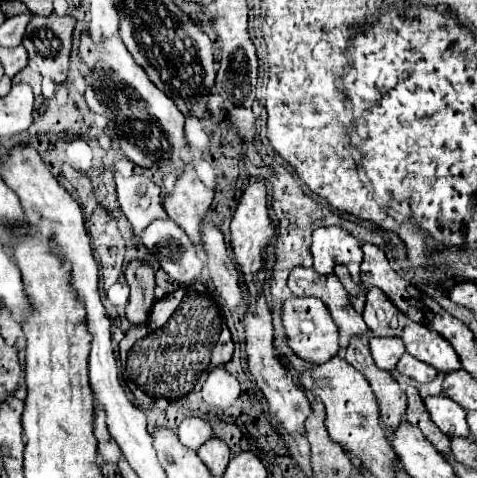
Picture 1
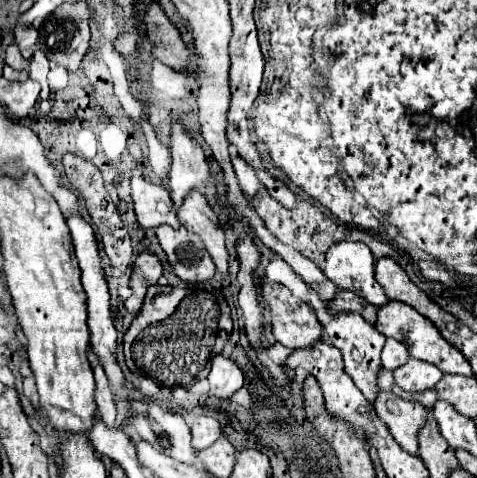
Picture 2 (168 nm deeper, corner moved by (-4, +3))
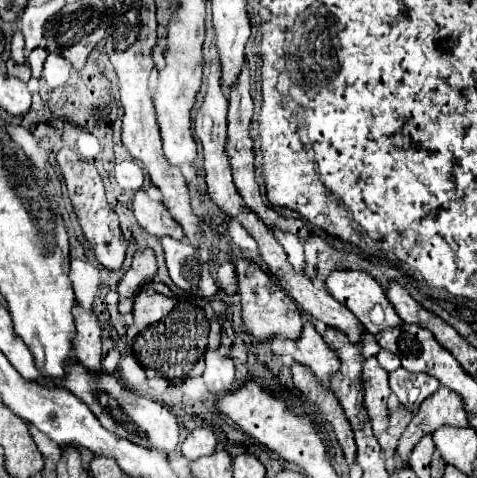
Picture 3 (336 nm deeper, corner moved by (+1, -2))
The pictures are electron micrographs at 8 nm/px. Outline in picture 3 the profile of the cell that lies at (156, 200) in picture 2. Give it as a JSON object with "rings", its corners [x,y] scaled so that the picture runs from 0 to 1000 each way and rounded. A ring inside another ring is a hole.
{"rings":[[[287,402],[279,435],[283,435],[287,464],[312,490],[321,490],[321,494],[342,490],[342,494],[358,494],[367,502],[384,502],[384,494],[388,494],[384,477],[367,460],[350,456],[350,452],[358,452],[358,444],[350,444],[342,423],[312,414],[308,402]]]}

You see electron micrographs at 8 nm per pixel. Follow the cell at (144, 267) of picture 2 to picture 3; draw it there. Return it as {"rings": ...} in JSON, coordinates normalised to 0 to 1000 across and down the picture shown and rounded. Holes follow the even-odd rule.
{"rings":[[[317,519],[291,523],[279,536],[279,552],[266,565],[266,573],[254,582],[245,607],[249,607],[249,653],[270,657],[279,649],[279,623],[296,607],[296,598],[312,594],[329,569],[325,527]]]}

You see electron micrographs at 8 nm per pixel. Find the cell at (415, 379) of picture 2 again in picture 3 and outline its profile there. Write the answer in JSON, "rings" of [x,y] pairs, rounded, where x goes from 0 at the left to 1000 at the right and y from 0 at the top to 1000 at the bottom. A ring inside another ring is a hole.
{"rings":[[[836,770],[816,782],[816,803],[824,824],[836,833],[836,841],[862,858],[874,862],[883,841],[899,828],[908,828],[920,812],[920,799],[899,782],[866,782],[849,770]]]}

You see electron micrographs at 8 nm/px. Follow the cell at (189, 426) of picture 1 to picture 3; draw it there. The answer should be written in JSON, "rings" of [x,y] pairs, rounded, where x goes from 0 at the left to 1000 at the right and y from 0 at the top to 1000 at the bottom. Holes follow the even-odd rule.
{"rings":[[[413,895],[384,921],[379,941],[392,962],[413,962],[421,954],[438,954],[442,946],[451,946],[451,933],[455,933],[451,908],[434,895]]]}

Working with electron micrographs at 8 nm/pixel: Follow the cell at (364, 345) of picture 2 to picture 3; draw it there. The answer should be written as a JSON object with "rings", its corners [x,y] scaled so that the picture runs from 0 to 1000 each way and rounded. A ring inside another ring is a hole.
{"rings":[[[786,749],[761,757],[761,808],[765,808],[765,849],[774,858],[782,904],[786,912],[795,912],[816,891],[811,837],[820,812],[816,812],[816,782],[790,762]]]}

